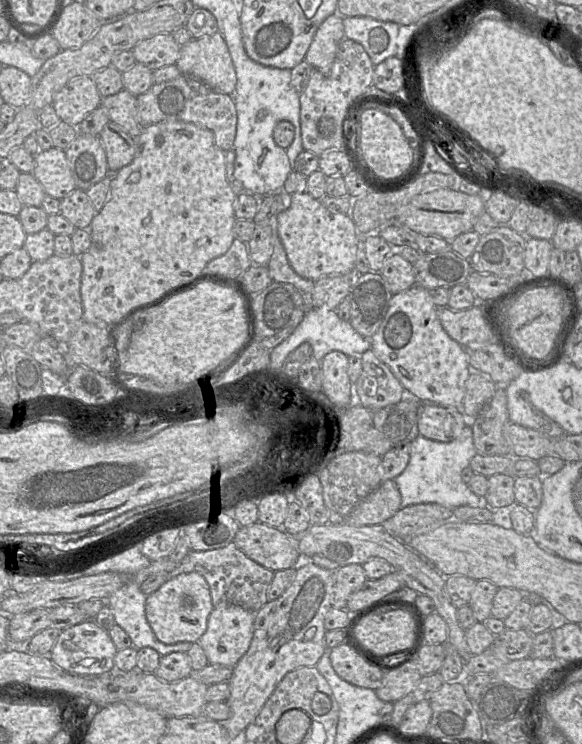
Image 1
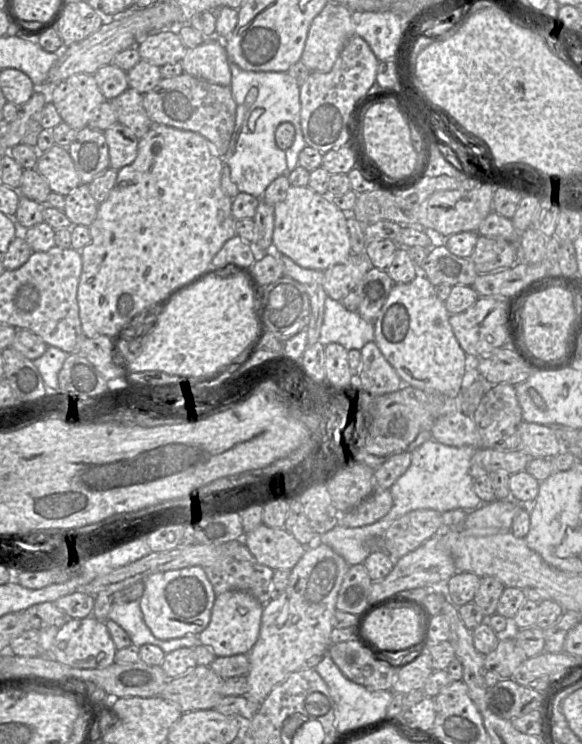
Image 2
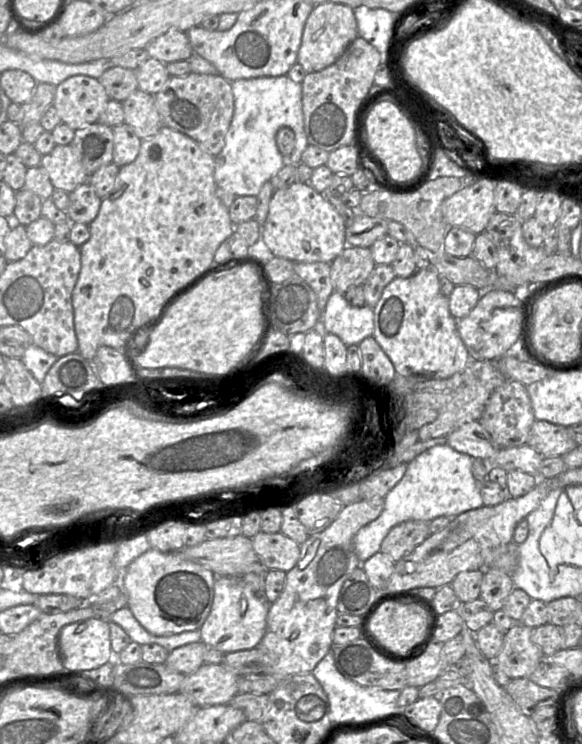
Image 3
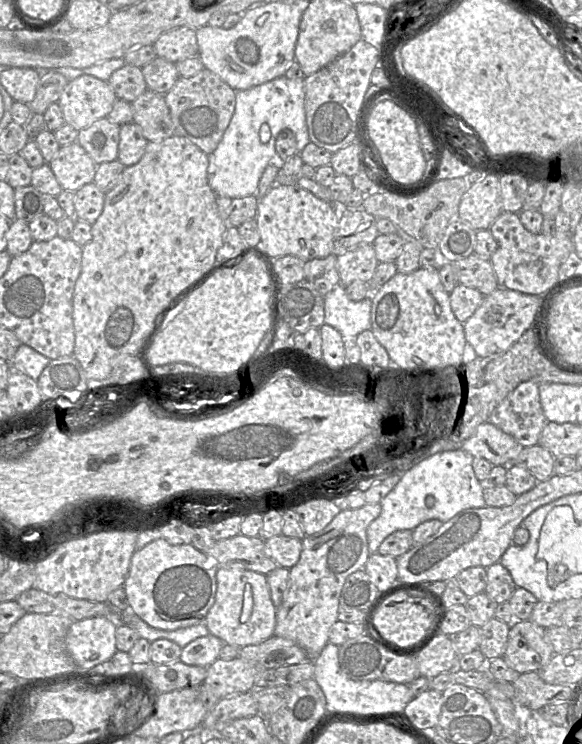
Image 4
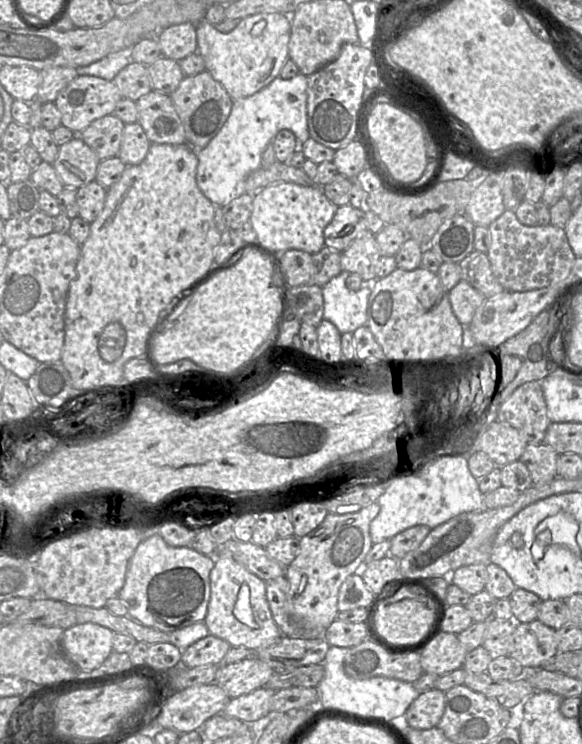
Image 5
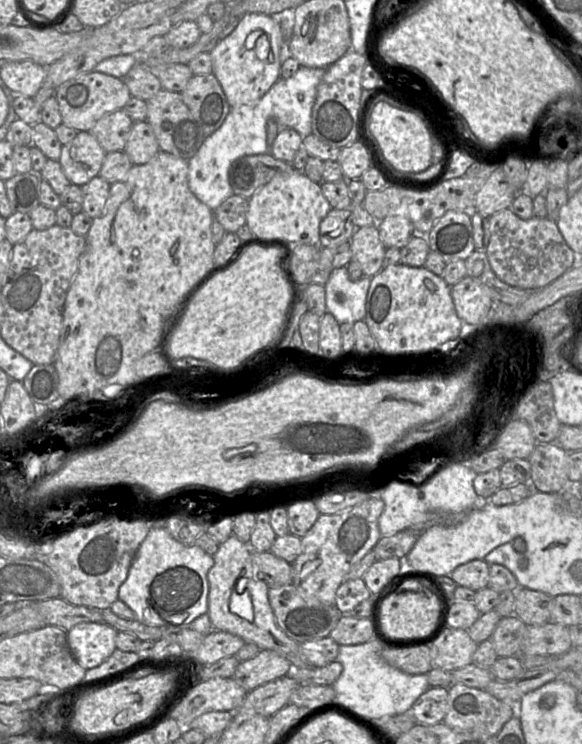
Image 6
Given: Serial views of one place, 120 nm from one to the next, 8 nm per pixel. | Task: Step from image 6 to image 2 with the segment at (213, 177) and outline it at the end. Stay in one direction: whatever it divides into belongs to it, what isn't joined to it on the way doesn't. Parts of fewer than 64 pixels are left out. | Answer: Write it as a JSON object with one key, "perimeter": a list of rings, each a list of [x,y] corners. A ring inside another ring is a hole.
{"perimeter":[[[231,62],[231,91],[236,102],[236,123],[229,148],[223,156],[223,164],[230,168],[233,182],[239,192],[262,198],[267,187],[279,176],[287,175],[298,166],[298,156],[307,146],[301,127],[300,86],[287,72],[255,72],[246,71]],[[251,88],[258,89],[258,97],[251,106],[246,106],[246,96]],[[284,122],[290,122],[295,128],[294,142],[286,151],[281,150],[275,141],[277,127]]]}

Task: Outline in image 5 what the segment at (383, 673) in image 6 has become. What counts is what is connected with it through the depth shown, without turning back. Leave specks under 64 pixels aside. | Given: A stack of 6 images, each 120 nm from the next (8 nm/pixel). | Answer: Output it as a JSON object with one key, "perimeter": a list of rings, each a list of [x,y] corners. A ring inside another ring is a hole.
{"perimeter":[[[329,647],[322,663],[324,676],[317,686],[318,704],[402,723],[408,707],[420,694],[414,684],[383,676],[367,679],[355,679],[348,676],[344,671],[344,659],[347,655],[347,650],[348,648],[343,647]]]}

